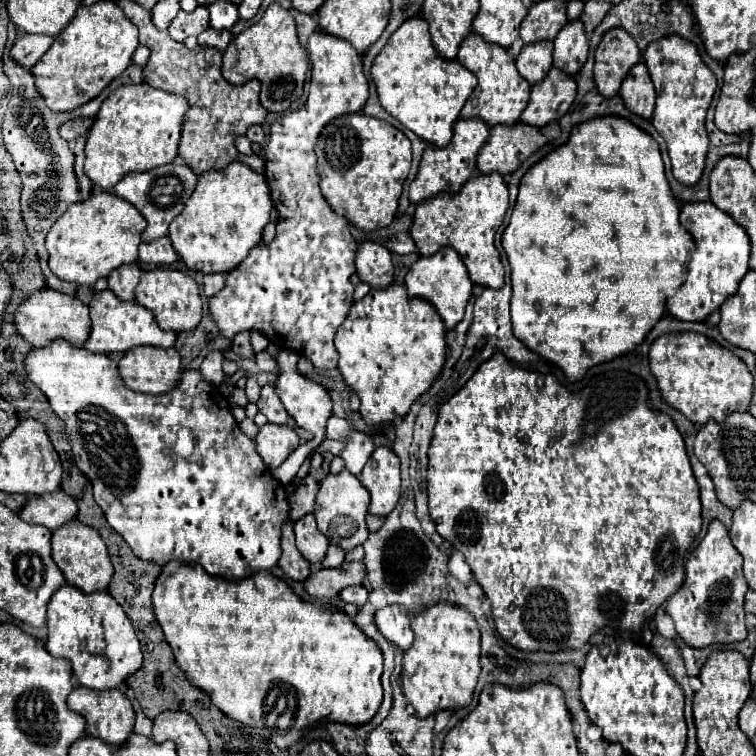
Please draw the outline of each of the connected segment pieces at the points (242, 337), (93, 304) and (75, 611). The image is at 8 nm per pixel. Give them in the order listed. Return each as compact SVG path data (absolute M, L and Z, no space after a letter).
M240 333L236 339L234 339L234 345L232 345L232 351L240 357L254 357L254 349L250 345L250 333Z
M110 289L94 293L90 301L90 335L84 341L84 349L94 353L124 353L138 345L154 345L154 347L172 347L176 341L176 333L160 331L156 325L154 313L150 309L138 305L136 301L122 301Z
M62 585L48 603L46 627L48 653L70 659L72 673L84 687L114 689L142 665L140 641L132 629L132 623L108 591L82 593L72 585Z

